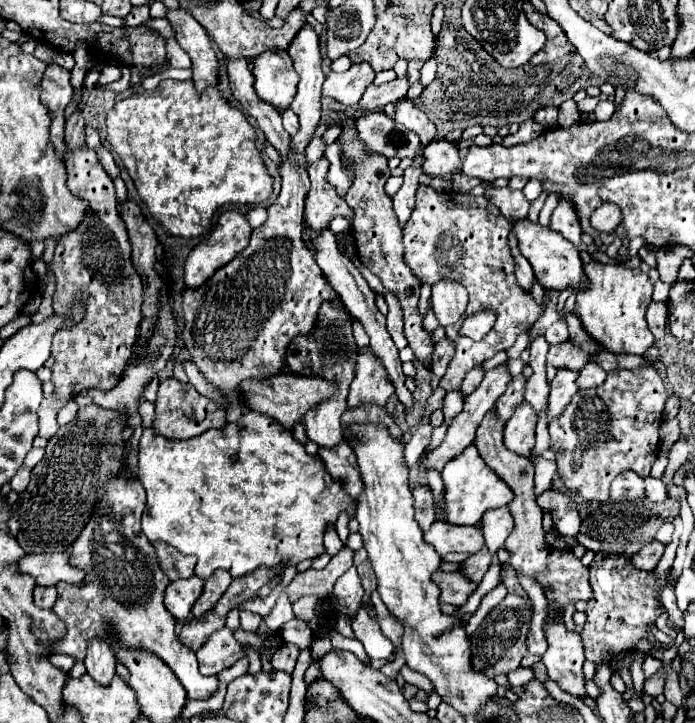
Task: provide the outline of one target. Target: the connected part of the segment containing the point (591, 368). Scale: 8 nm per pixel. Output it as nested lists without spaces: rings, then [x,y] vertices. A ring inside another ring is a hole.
[[[587,364],[579,376],[577,376],[577,386],[583,390],[583,388],[595,388],[599,384],[603,384],[607,372],[603,368],[599,368],[597,364]]]

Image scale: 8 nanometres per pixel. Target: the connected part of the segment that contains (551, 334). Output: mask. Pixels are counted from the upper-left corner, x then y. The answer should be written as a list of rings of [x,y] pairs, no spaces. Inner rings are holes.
[[[557,320],[557,322],[545,332],[545,340],[547,340],[551,346],[557,346],[557,344],[567,342],[567,340],[569,340],[569,330],[567,330],[565,320]]]

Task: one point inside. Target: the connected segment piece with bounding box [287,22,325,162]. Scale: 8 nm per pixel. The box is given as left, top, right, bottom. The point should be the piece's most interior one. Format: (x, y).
(304, 50)

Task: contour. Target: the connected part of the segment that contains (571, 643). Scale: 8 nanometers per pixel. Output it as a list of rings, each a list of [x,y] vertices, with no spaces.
[[[547,606],[543,634],[549,642],[547,652],[541,656],[547,674],[565,692],[575,696],[585,696],[585,676],[583,676],[583,642],[579,632],[567,630],[563,620],[563,608]]]

